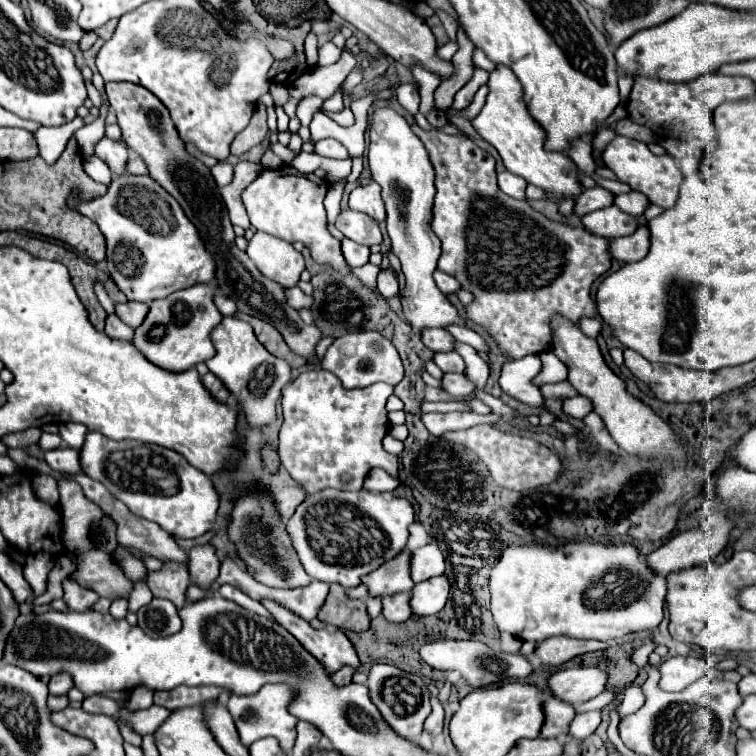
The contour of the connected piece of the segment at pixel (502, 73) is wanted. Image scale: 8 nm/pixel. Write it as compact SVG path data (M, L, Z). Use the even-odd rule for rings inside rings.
M497 64L497 68L489 74L489 96L483 110L471 120L473 128L481 138L485 138L503 158L503 164L509 172L519 174L529 184L537 188L545 188L549 202L559 202L565 198L575 200L583 186L579 182L579 170L575 162L563 152L545 152L545 132L543 128L531 118L527 104L523 102L523 88L515 74L507 68Z

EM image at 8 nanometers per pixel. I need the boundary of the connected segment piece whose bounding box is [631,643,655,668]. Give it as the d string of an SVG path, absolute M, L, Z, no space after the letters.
M643 644L641 648L637 648L633 654L631 654L631 662L633 664L637 664L639 668L643 668L645 664L647 664L647 658L649 658L649 654L654 651L655 644Z

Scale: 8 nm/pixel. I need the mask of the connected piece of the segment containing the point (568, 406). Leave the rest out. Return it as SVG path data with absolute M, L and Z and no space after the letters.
M583 396L577 398L569 398L563 404L563 414L571 416L571 418L585 418L589 412L593 410L593 404L589 400L585 400Z

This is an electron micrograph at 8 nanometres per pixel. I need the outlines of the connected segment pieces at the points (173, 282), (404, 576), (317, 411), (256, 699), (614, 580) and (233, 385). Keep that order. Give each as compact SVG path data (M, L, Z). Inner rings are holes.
M123 174L115 176L111 184L107 186L105 196L95 196L95 198L81 198L77 190L71 192L67 206L73 212L79 212L87 218L91 218L99 230L103 232L107 240L107 268L119 290L135 302L153 302L157 298L165 298L175 290L183 290L195 284L207 284L215 280L215 260L211 260L211 252L207 252L199 230L191 220L187 220L185 212L181 210L179 202L165 190L161 188L151 176L133 176L133 174Z
M405 548L399 556L377 568L375 572L363 578L363 584L369 586L371 596L391 596L397 592L409 592L415 582L411 580L411 552Z
M311 368L301 372L283 388L283 426L279 434L279 456L285 470L299 482L307 494L319 492L323 488L337 490L361 490L363 478L371 468L385 468L391 476L397 476L397 456L385 452L381 440L389 430L385 402L393 394L389 384L373 384L363 390L347 390L341 380L323 368Z
M283 682L265 684L259 692L251 694L251 696L231 696L229 704L227 704L227 710L233 716L233 722L235 722L237 730L239 730L241 742L245 746L251 746L259 738L273 736L273 738L277 738L281 742L283 750L289 754L293 744L295 744L295 738L297 738L297 732L295 732L297 718L289 714L289 704L293 702L293 698L295 698L295 694L293 694L291 684L283 684Z
M567 542L561 546L525 544L507 548L489 576L491 612L501 632L509 632L521 640L547 640L553 636L613 640L629 632L653 630L663 620L663 604L667 582L653 572L645 556L633 544L595 544L595 542Z
M233 316L223 318L223 322L213 330L211 338L217 348L217 354L215 354L215 358L207 360L207 368L223 382L223 386L231 392L231 396L235 396L235 400L239 402L239 408L245 412L245 420L251 428L271 424L275 420L275 404L281 396L281 388L291 380L293 368L285 360L269 354L255 338L253 328L247 322L237 320ZM257 382L259 382L261 390L265 390L265 394L259 398L253 396L253 390L257 390Z

